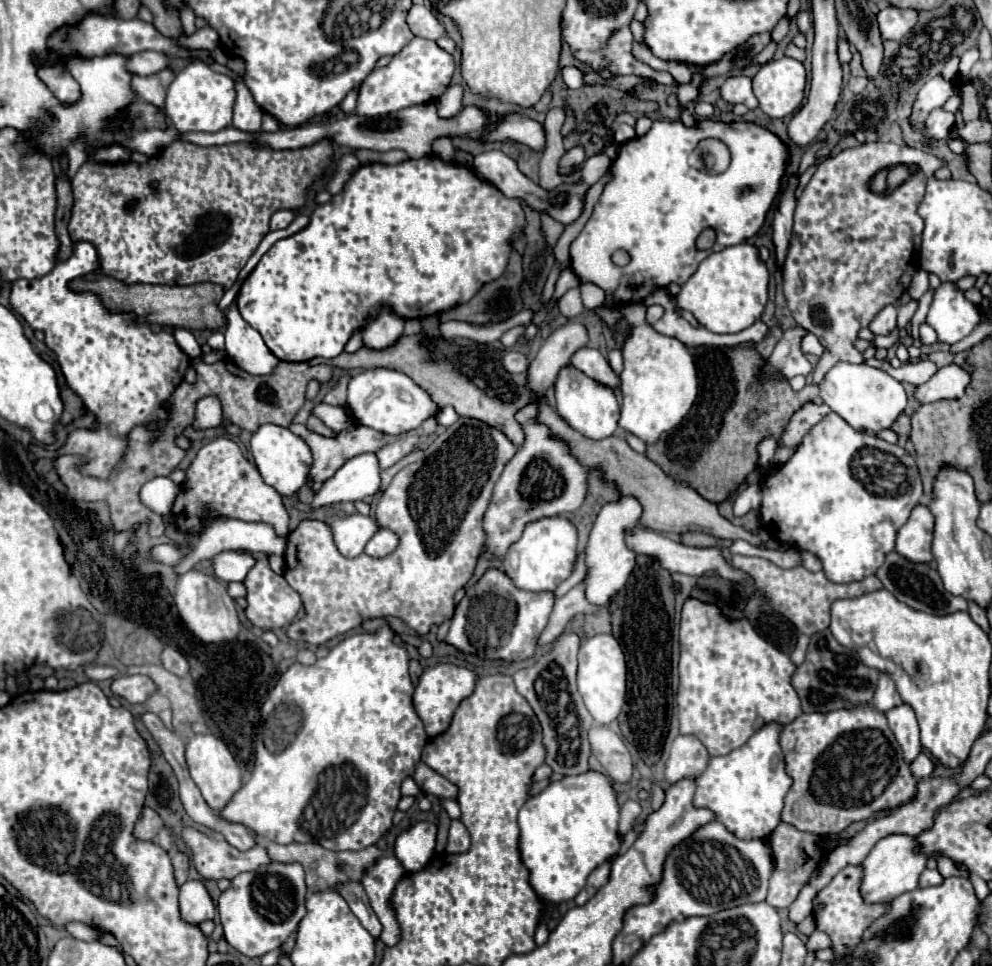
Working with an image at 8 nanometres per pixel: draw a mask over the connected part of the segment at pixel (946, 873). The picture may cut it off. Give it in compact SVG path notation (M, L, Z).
M936 855L934 859L938 863L938 871L940 871L942 877L950 877L950 875L962 875L962 877L966 877L966 873L960 871L960 869L956 869L954 863L952 863L952 859L946 859L946 855Z

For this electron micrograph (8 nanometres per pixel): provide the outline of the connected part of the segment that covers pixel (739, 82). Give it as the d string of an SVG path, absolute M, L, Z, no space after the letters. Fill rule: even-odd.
M746 75L728 77L724 81L724 85L720 87L720 93L732 105L744 103L748 109L756 109L758 107L758 99L754 97L754 91L752 91L752 79L746 77Z

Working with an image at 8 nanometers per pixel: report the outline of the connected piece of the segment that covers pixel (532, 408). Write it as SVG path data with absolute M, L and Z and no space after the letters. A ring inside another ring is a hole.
M538 401L528 403L516 413L516 419L524 431L524 443L498 479L490 501L490 511L486 511L484 519L484 527L488 533L486 545L490 549L488 555L492 557L502 557L506 549L520 539L526 523L576 511L586 499L588 467L584 467L580 459L572 455L570 445L564 439L554 435L548 425L538 421L538 413Z

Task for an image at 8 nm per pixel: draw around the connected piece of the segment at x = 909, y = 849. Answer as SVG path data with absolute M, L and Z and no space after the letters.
M888 835L880 839L870 855L864 859L864 881L862 881L862 897L866 903L882 903L882 901L892 901L894 897L912 891L918 887L918 877L926 869L928 855L916 851L916 837L912 835Z

